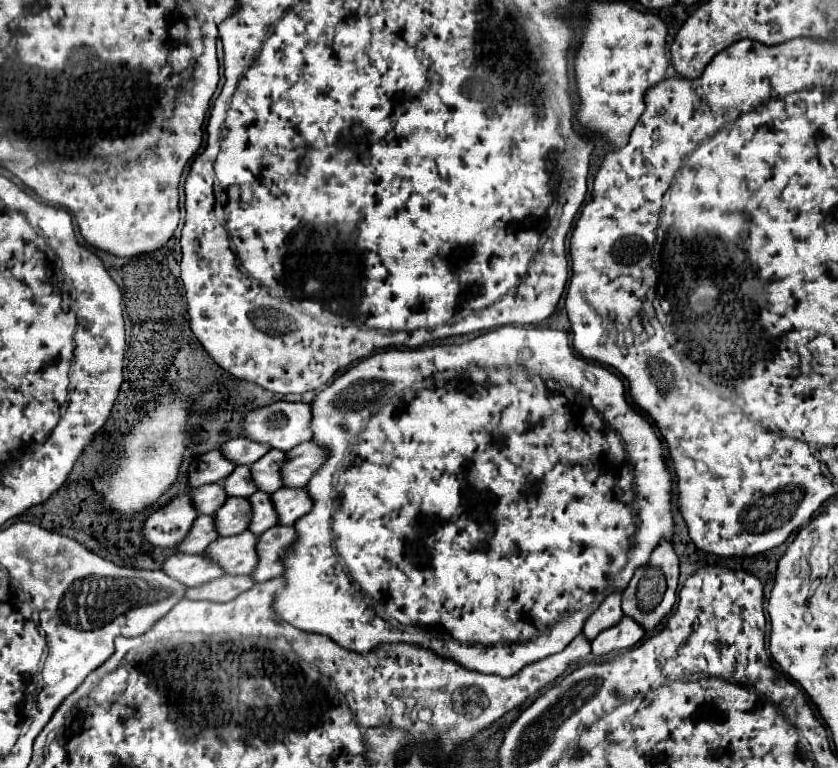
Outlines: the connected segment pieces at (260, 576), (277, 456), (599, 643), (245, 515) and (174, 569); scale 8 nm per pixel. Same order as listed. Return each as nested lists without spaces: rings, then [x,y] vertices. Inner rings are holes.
[[[272,527],[266,533],[262,533],[256,541],[256,553],[258,553],[258,565],[252,571],[254,583],[264,583],[268,579],[280,577],[282,575],[282,565],[280,559],[284,557],[286,547],[294,541],[296,531],[294,527]]]
[[[270,449],[264,457],[250,465],[250,475],[254,485],[264,493],[274,493],[282,487],[280,481],[280,465],[284,463],[284,451]]]
[[[622,617],[622,621],[618,625],[614,625],[612,629],[606,629],[592,641],[592,655],[604,657],[612,651],[630,649],[642,637],[644,637],[644,629],[640,629],[640,625],[630,621],[630,617]]]
[[[228,497],[224,505],[214,513],[214,527],[220,537],[246,531],[248,521],[250,521],[250,505],[248,499],[242,497]]]
[[[188,553],[170,555],[168,559],[164,559],[160,569],[168,573],[168,577],[180,581],[184,587],[198,587],[198,585],[204,585],[206,581],[212,581],[224,575],[224,571],[216,563],[212,563],[208,557],[188,555]]]

